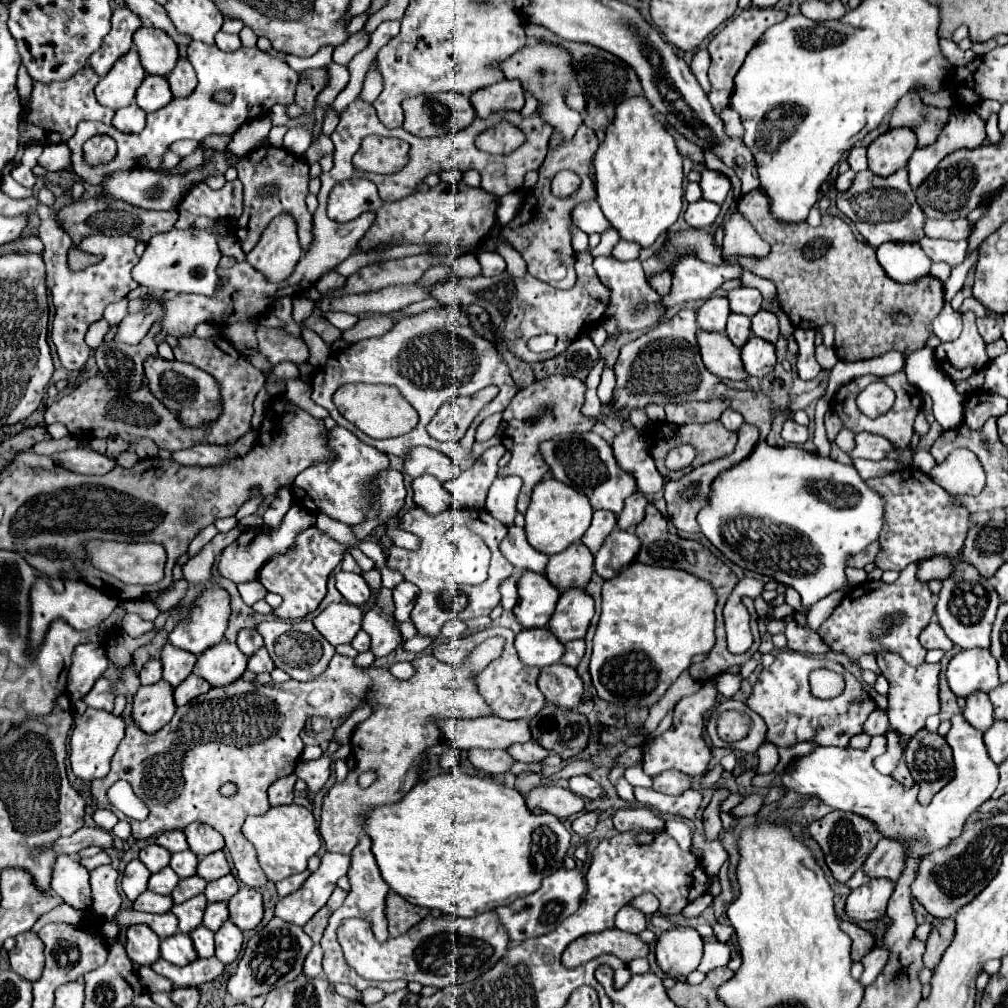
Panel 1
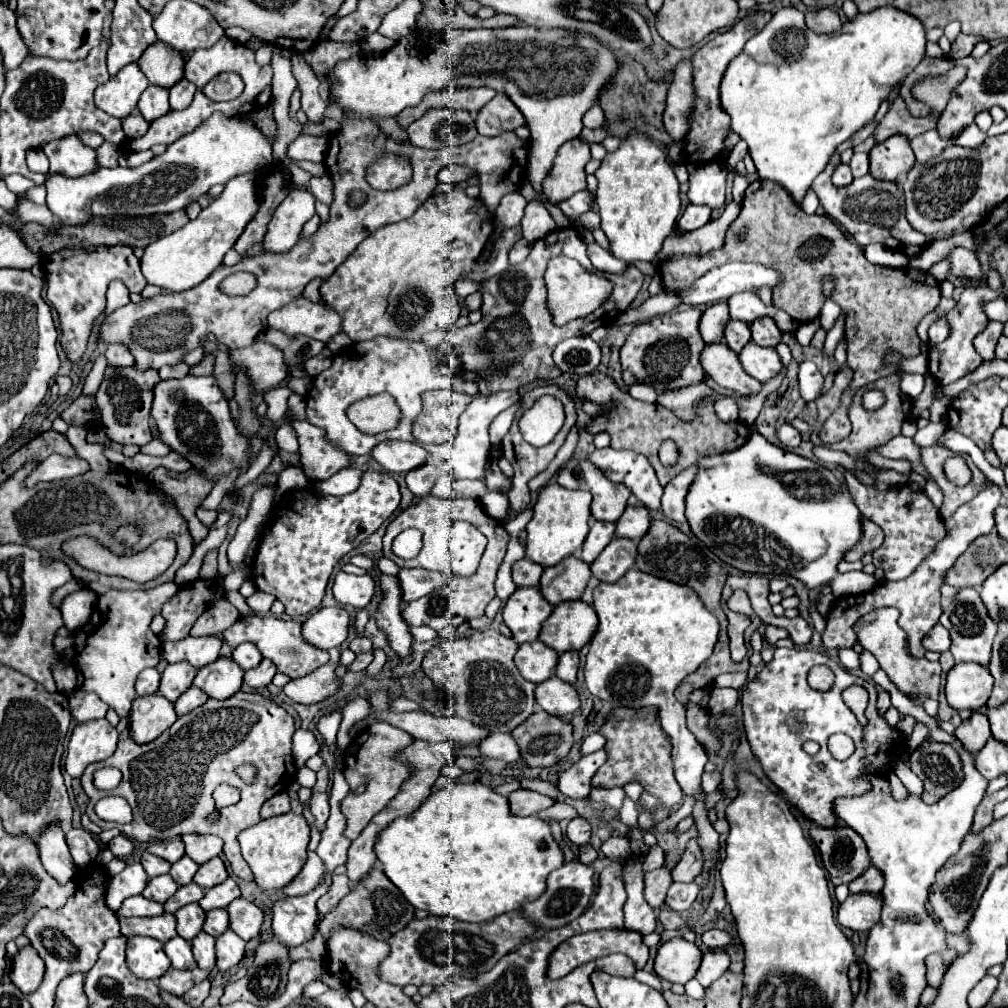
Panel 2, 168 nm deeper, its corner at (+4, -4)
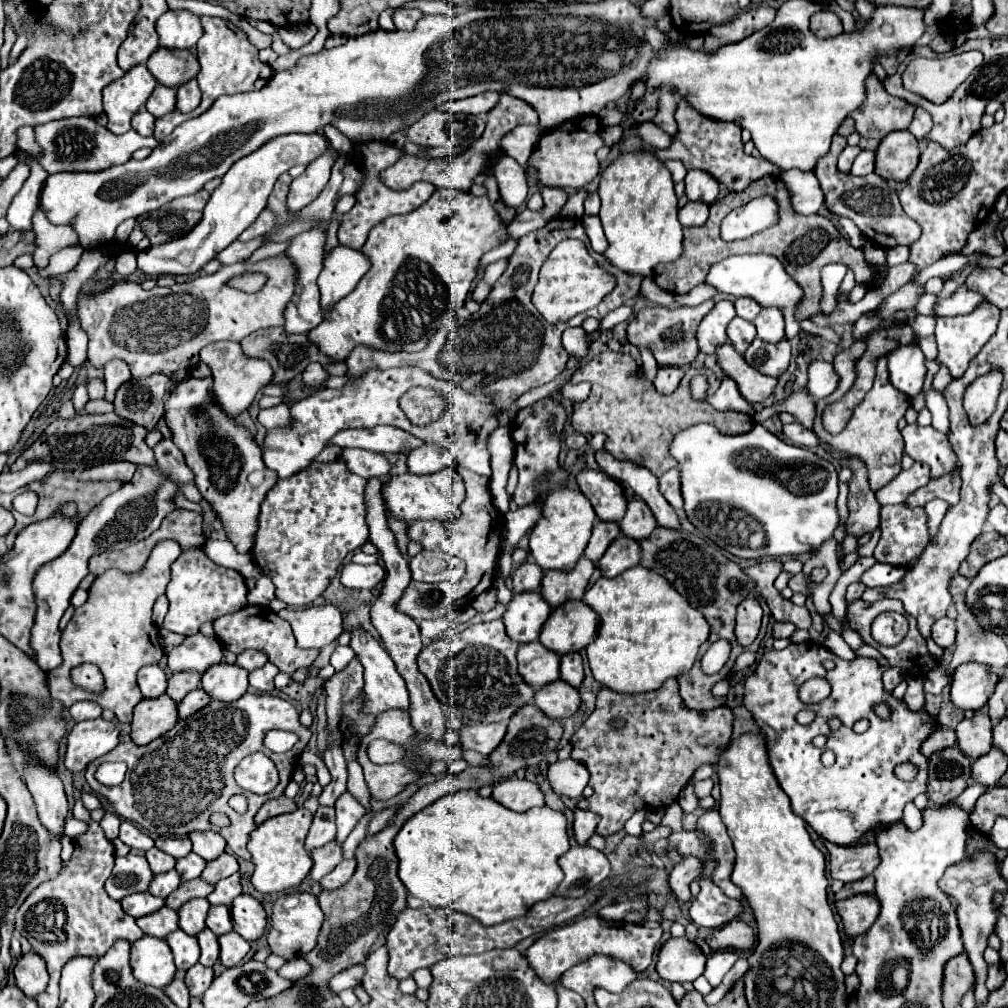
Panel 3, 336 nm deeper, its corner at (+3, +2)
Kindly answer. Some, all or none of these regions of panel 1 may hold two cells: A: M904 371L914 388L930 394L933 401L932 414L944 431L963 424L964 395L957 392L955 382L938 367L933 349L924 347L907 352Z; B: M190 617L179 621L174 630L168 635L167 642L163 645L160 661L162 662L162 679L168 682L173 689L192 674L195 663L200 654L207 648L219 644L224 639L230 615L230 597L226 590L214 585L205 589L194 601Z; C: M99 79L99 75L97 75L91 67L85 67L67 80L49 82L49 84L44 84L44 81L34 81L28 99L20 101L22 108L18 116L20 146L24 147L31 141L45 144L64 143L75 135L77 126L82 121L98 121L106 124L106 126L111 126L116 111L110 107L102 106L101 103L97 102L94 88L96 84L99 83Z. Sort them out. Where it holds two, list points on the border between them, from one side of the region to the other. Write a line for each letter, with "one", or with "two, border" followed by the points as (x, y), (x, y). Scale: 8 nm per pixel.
A: one
B: two, border (167, 642), (183, 649), (198, 656)
C: one

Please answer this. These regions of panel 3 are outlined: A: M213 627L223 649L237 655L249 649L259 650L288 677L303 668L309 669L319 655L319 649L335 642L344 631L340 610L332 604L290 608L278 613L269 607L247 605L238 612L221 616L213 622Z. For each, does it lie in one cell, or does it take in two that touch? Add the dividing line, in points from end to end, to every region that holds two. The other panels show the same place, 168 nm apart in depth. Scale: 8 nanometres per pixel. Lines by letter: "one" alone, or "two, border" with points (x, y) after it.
A: two, border (277, 615), (289, 625), (295, 643), (299, 647), (318, 649)

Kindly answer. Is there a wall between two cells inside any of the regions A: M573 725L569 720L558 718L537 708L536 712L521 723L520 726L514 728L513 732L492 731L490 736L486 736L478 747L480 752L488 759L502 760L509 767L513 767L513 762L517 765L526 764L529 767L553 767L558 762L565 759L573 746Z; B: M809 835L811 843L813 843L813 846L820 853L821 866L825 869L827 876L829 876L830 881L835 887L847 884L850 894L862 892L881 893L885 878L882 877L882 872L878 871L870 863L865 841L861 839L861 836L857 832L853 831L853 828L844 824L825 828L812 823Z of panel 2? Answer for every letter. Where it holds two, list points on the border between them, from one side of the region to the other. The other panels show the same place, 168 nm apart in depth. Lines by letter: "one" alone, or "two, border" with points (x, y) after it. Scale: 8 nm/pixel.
A: two, border (510, 733), (520, 750), (522, 761)
B: two, border (870, 863), (861, 875), (857, 876), (848, 885)

